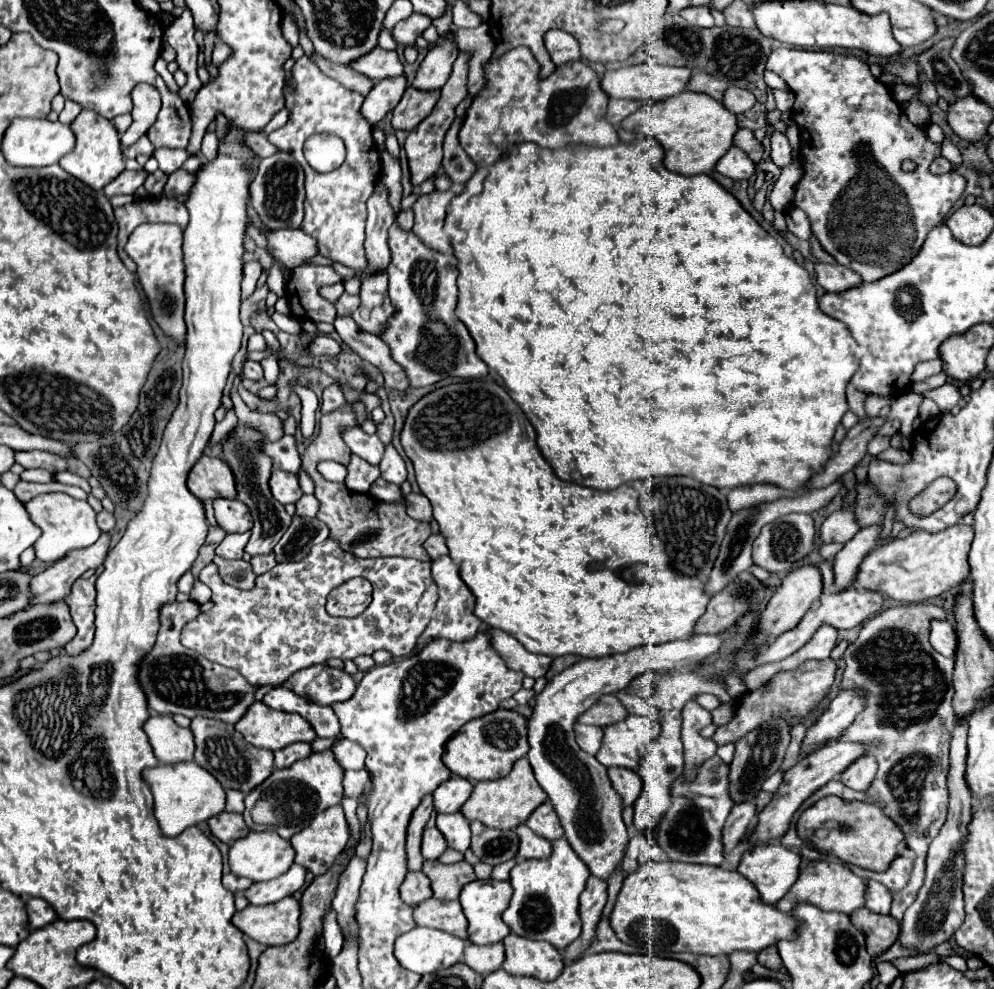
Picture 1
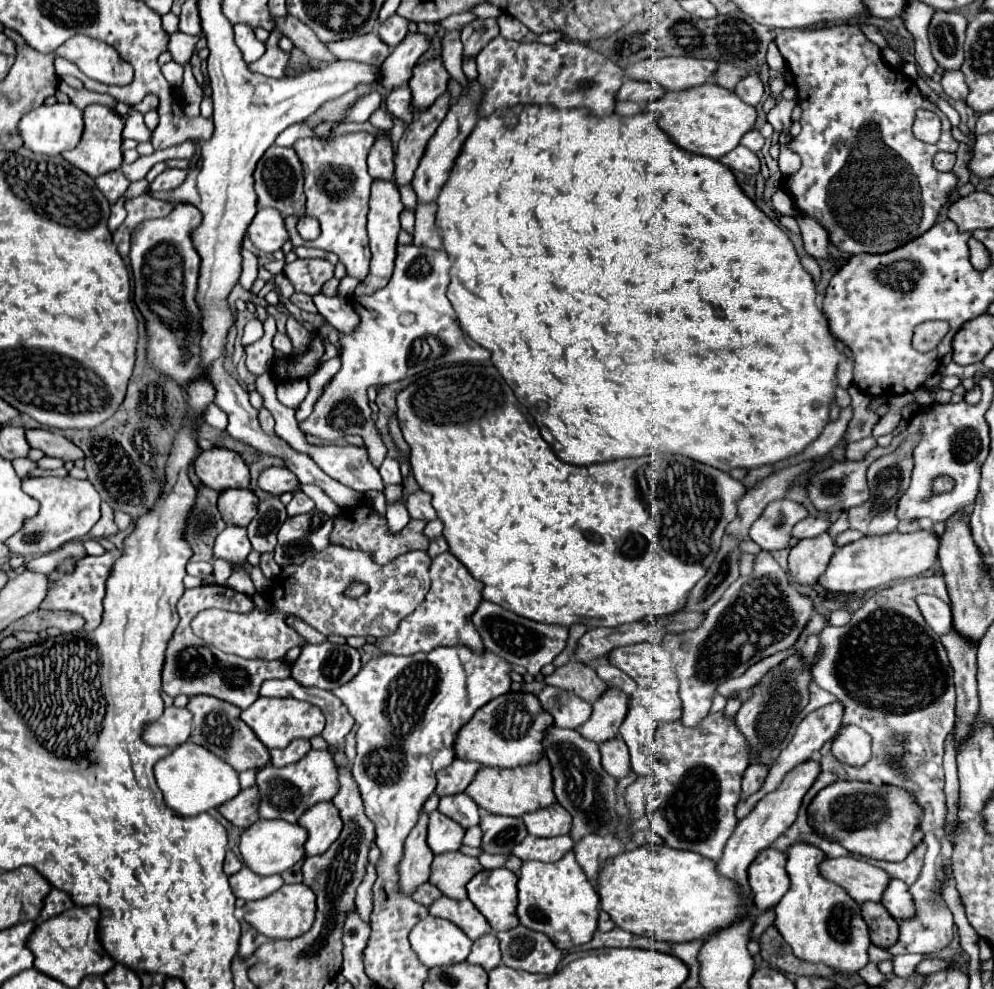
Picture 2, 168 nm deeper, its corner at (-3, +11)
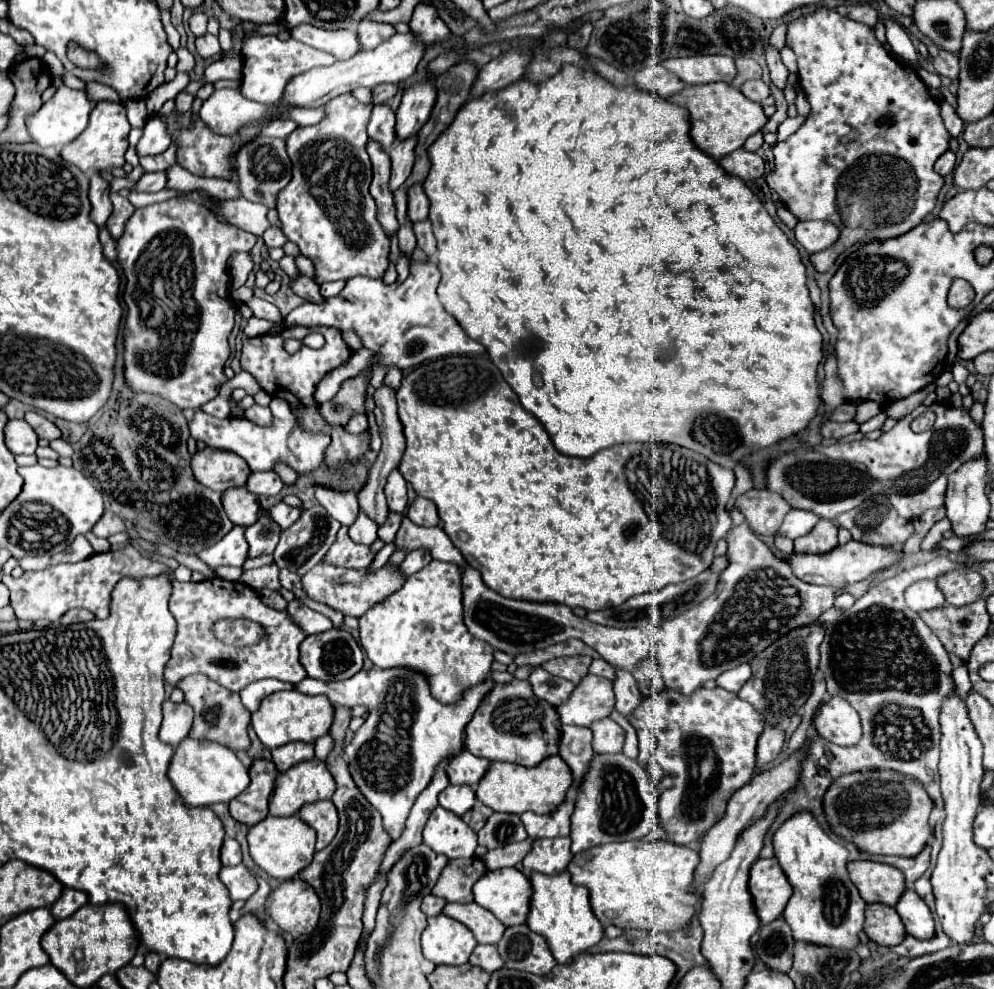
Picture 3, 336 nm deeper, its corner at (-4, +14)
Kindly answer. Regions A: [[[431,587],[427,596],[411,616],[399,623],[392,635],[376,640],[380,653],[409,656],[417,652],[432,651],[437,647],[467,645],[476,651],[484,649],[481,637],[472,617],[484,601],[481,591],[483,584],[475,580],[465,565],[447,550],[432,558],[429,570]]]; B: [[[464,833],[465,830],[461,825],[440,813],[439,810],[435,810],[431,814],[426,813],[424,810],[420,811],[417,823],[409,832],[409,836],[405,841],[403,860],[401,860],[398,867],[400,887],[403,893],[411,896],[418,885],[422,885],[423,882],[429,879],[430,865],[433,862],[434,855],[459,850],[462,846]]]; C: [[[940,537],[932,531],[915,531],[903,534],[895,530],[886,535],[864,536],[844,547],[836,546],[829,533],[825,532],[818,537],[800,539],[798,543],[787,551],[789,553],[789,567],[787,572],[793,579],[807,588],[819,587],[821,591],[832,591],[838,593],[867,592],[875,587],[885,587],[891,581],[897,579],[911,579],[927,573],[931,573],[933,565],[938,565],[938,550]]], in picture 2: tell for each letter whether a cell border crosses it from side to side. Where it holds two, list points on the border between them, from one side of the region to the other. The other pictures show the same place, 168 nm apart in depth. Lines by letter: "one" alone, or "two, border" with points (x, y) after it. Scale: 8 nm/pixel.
A: one
B: two, border (428, 814), (425, 840), (434, 854)
C: two, border (836, 546), (830, 556), (826, 569), (818, 578), (818, 586)

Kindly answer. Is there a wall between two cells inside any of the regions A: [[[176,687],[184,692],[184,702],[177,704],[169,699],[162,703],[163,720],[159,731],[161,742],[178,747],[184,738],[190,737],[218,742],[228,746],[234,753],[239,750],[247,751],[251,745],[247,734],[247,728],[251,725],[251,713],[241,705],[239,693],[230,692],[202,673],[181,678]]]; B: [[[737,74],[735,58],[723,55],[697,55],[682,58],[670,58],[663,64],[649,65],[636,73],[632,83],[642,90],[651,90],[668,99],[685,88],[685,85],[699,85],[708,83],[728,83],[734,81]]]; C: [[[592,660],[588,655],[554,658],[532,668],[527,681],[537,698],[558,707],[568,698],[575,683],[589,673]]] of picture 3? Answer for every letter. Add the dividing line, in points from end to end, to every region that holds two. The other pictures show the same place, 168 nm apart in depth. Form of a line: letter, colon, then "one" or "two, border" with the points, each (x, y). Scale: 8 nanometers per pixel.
A: two, border (184, 702), (193, 710), (192, 725), (188, 732), (189, 736)
B: two, border (662, 65), (674, 74), (685, 84)
C: two, border (540, 666), (548, 672), (564, 677), (574, 683)

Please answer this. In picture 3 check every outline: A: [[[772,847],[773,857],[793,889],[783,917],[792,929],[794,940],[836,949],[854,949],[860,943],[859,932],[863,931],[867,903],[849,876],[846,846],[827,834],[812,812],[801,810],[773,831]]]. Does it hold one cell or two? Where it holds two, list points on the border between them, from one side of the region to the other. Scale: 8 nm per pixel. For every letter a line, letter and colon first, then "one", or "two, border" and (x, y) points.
A: one

